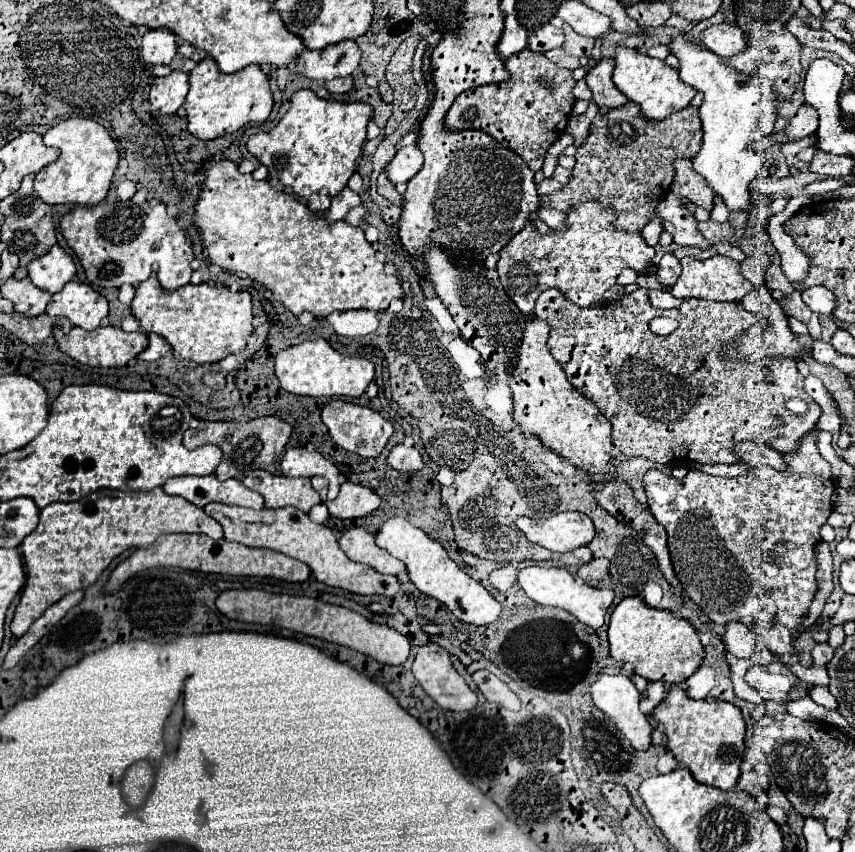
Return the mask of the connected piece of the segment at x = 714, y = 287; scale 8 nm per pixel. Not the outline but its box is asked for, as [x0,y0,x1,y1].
[671,255,751,303]

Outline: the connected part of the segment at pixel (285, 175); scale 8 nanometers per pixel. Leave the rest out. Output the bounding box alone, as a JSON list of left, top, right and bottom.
[247,91,373,213]

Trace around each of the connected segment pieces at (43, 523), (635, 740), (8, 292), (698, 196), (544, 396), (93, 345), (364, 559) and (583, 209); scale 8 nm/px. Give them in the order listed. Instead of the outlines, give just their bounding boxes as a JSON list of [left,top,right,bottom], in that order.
[[11,487,223,637],[591,675,653,751],[3,277,51,315],[671,159,715,211],[509,319,615,479],[53,327,149,367],[339,527,405,575],[497,201,655,315]]

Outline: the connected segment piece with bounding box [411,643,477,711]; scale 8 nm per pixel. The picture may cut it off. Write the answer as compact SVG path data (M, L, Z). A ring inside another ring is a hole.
M427 643L427 645L419 647L411 671L413 671L415 679L419 681L419 685L425 689L425 693L441 709L447 709L447 711L469 711L469 709L473 709L477 705L477 695L469 689L469 685L465 683L465 679L453 669L451 659L449 659L449 653L441 645Z

